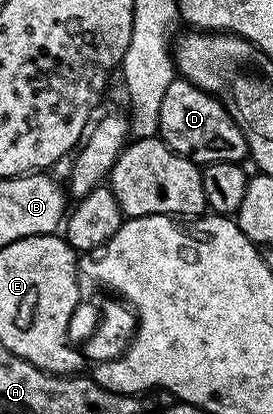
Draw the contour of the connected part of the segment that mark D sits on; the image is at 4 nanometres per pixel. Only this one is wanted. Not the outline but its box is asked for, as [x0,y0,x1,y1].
[158,76,249,163]

